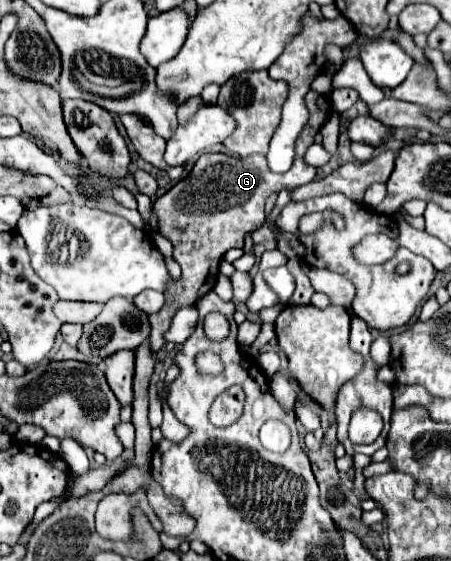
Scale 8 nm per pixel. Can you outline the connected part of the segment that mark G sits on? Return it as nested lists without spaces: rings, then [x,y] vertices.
[[[308,92],[306,108],[310,112],[310,118],[306,128],[298,134],[298,140],[294,144],[294,164],[288,172],[272,174],[264,154],[236,158],[224,152],[204,152],[190,170],[190,174],[154,202],[152,212],[158,218],[158,232],[172,242],[172,258],[182,268],[180,278],[168,282],[168,288],[164,292],[166,304],[162,306],[162,312],[150,314],[150,346],[154,352],[158,352],[166,344],[164,332],[168,330],[174,312],[182,306],[198,302],[212,290],[218,276],[218,264],[224,252],[230,248],[242,249],[244,236],[264,224],[266,198],[272,192],[294,190],[314,180],[316,168],[304,164],[304,154],[308,146],[314,142],[314,136],[320,130],[320,126],[330,116],[332,104],[326,96],[318,92]]]

